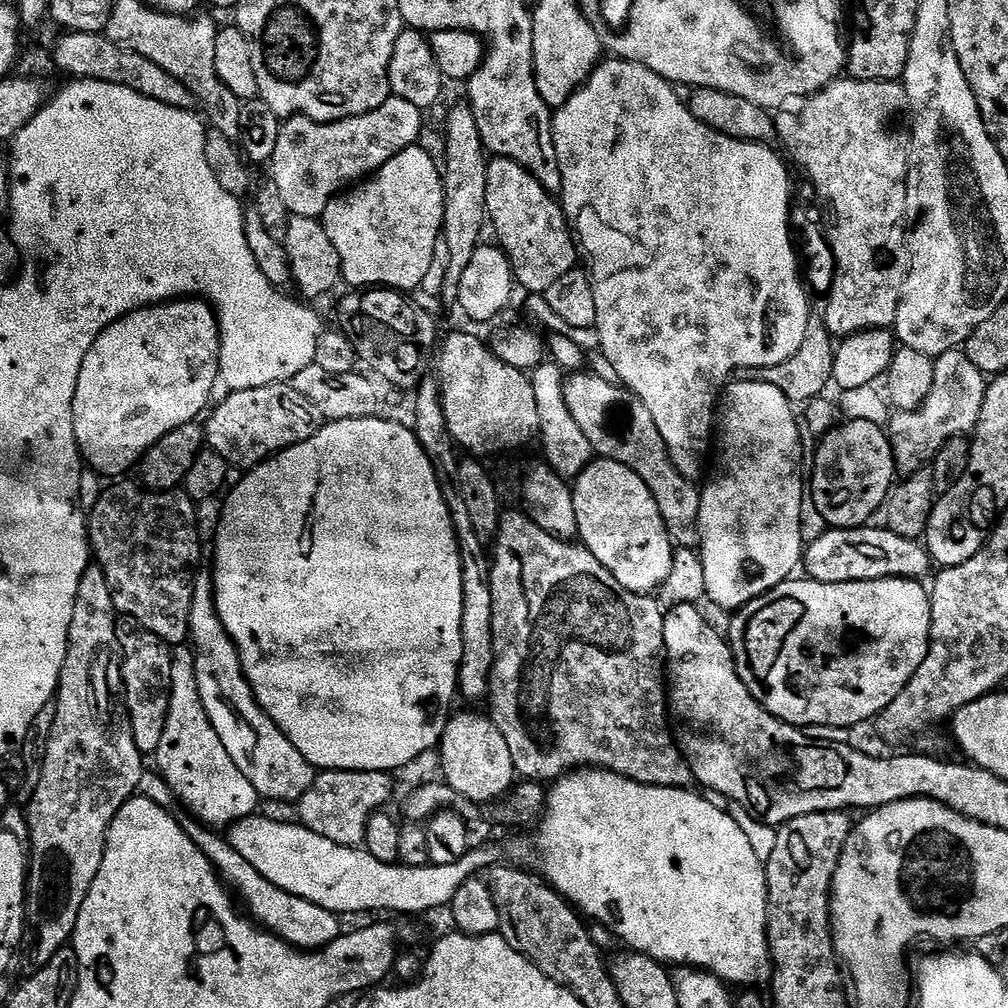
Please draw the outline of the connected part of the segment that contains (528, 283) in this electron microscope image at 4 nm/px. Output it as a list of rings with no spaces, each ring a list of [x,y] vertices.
[[[501,156],[495,157],[495,166],[490,166],[486,170],[486,210],[487,219],[490,221],[490,228],[496,231],[499,247],[503,249],[505,255],[511,261],[512,275],[515,276],[515,283],[520,288],[524,287],[528,292],[542,294],[562,278],[571,268],[577,267],[576,252],[578,256],[578,244],[574,239],[573,229],[570,221],[564,215],[561,201],[551,192],[547,192],[518,162],[507,160]]]

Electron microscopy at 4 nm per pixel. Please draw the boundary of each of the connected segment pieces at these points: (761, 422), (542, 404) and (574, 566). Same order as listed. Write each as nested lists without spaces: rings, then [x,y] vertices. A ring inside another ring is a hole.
[[[743,378],[737,380],[737,384],[729,383],[723,389],[718,401],[718,452],[720,448],[720,461],[716,464],[716,473],[713,474],[712,481],[710,481],[710,476],[700,493],[700,542],[698,545],[698,555],[702,564],[702,571],[705,574],[704,595],[708,600],[712,599],[718,607],[729,608],[729,610],[735,610],[744,604],[749,604],[754,598],[774,590],[774,586],[778,586],[783,580],[793,579],[795,572],[792,571],[801,567],[806,547],[802,538],[801,527],[799,526],[803,498],[806,495],[806,473],[802,466],[802,428],[798,423],[797,414],[795,416],[792,413],[794,405],[792,401],[786,398],[786,394],[782,394],[782,390],[778,390],[778,386],[770,386],[761,380],[746,380]]]
[[[545,362],[531,372],[534,398],[537,399],[538,418],[540,424],[540,442],[544,444],[545,463],[558,475],[567,480],[580,476],[582,470],[592,460],[592,447],[586,434],[579,429],[566,406],[564,382],[566,374],[555,362]]]
[[[505,511],[500,517],[496,539],[490,548],[492,561],[492,593],[494,594],[494,666],[492,681],[488,683],[488,700],[492,704],[490,719],[502,730],[506,746],[510,746],[510,758],[514,758],[517,777],[537,782],[555,782],[567,772],[577,770],[603,770],[617,772],[639,784],[659,788],[688,788],[694,777],[681,745],[674,739],[670,727],[668,702],[666,699],[666,657],[664,655],[665,609],[655,595],[631,592],[590,554],[590,550],[579,542],[559,540],[554,534],[546,534],[523,511]]]

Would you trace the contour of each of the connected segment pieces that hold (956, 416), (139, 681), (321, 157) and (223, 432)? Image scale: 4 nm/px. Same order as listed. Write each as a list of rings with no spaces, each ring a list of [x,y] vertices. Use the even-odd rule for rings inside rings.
[[[963,349],[946,351],[935,357],[934,383],[923,406],[913,411],[895,411],[889,417],[886,431],[897,471],[904,476],[912,475],[931,463],[949,438],[973,433],[980,421],[987,385],[985,373],[974,366]]]
[[[120,616],[116,622],[116,637],[120,647],[120,669],[124,679],[124,694],[128,701],[128,717],[134,730],[134,742],[142,754],[155,754],[162,741],[171,698],[171,656],[165,644],[142,622]]]
[[[391,95],[370,114],[323,124],[305,116],[285,119],[270,161],[270,179],[294,216],[323,217],[326,206],[349,186],[363,181],[402,150],[413,147],[424,120],[422,110]]]
[[[291,383],[258,386],[254,390],[229,391],[227,395],[216,409],[211,409],[212,417],[210,412],[204,424],[204,438],[207,447],[220,455],[233,469],[251,470],[282,449],[294,446],[298,442],[306,442],[306,438],[314,438],[314,434],[318,434],[318,430],[326,423],[318,406],[302,398],[302,394],[298,394],[298,390],[294,390]]]

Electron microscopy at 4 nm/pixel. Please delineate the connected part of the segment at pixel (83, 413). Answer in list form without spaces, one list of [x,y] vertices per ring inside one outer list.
[[[181,298],[178,300],[170,300],[163,304],[153,304],[150,308],[140,308],[137,312],[131,312],[130,314],[126,314],[121,320],[118,322],[114,322],[111,326],[106,329],[99,336],[99,338],[94,342],[94,346],[90,346],[90,354],[86,354],[86,362],[82,362],[82,370],[78,374],[78,386],[74,390],[74,406],[72,407],[72,413],[74,414],[74,434],[76,435],[76,445],[80,447],[80,454],[83,460],[83,463],[87,465],[91,471],[99,474],[101,477],[107,478],[107,476],[112,476],[108,478],[120,478],[123,472],[128,472],[137,467],[140,461],[143,460],[149,450],[155,444],[157,444],[162,437],[166,434],[170,434],[170,430],[178,430],[178,426],[186,426],[187,424],[193,423],[197,418],[203,417],[205,415],[206,409],[209,407],[208,399],[212,396],[212,391],[215,390],[216,384],[218,388],[218,381],[220,380],[220,323],[216,321],[216,310],[212,307],[211,304],[208,303],[207,300],[203,298]]]

